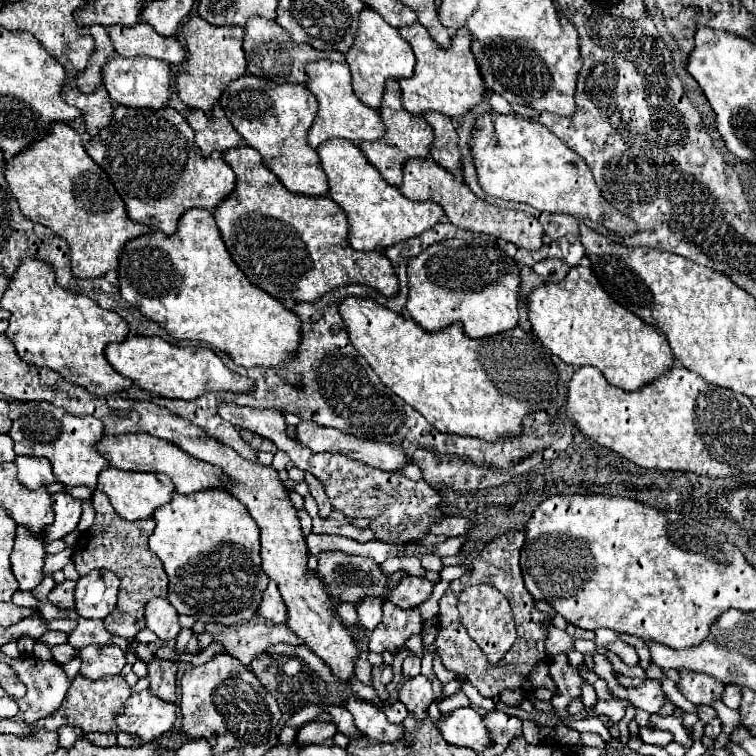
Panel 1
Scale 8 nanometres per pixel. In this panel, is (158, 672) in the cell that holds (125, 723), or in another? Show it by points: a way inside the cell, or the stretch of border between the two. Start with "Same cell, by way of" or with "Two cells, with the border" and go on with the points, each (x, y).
Two cells, with the border (148, 689), (151, 691), (151, 694), (153, 694), (153, 696), (156, 696), (157, 698), (164, 700), (165, 702), (174, 703)

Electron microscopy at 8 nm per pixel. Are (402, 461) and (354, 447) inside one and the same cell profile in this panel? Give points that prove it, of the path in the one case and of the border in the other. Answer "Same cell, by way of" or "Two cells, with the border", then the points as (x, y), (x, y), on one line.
Same cell, by way of (378, 454)

